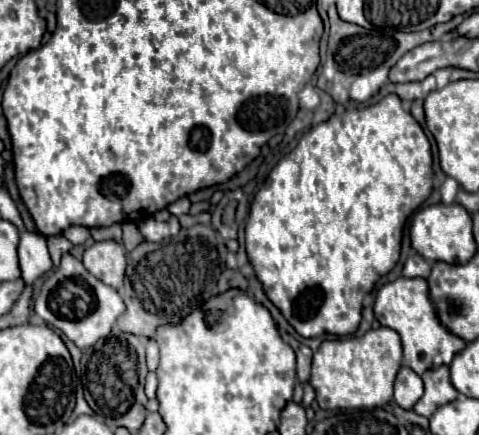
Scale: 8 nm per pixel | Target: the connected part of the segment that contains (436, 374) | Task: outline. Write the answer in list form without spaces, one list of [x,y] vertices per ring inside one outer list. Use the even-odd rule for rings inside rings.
[[[446,365],[438,367],[438,369],[428,369],[422,375],[422,381],[424,381],[424,395],[414,405],[414,411],[418,415],[430,417],[430,413],[434,413],[434,409],[438,409],[440,405],[446,405],[458,397],[458,391],[454,389],[454,385],[450,381],[450,371]]]

